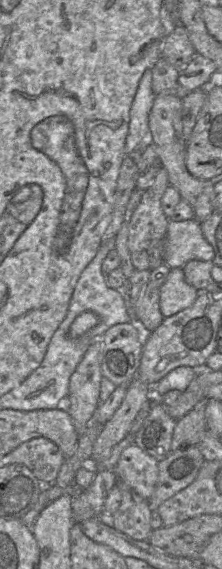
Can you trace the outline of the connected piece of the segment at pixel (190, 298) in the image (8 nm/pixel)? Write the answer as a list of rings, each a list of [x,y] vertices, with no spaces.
[[[182,268],[170,269],[159,290],[159,307],[165,318],[190,307],[198,296],[197,289],[186,282]]]

